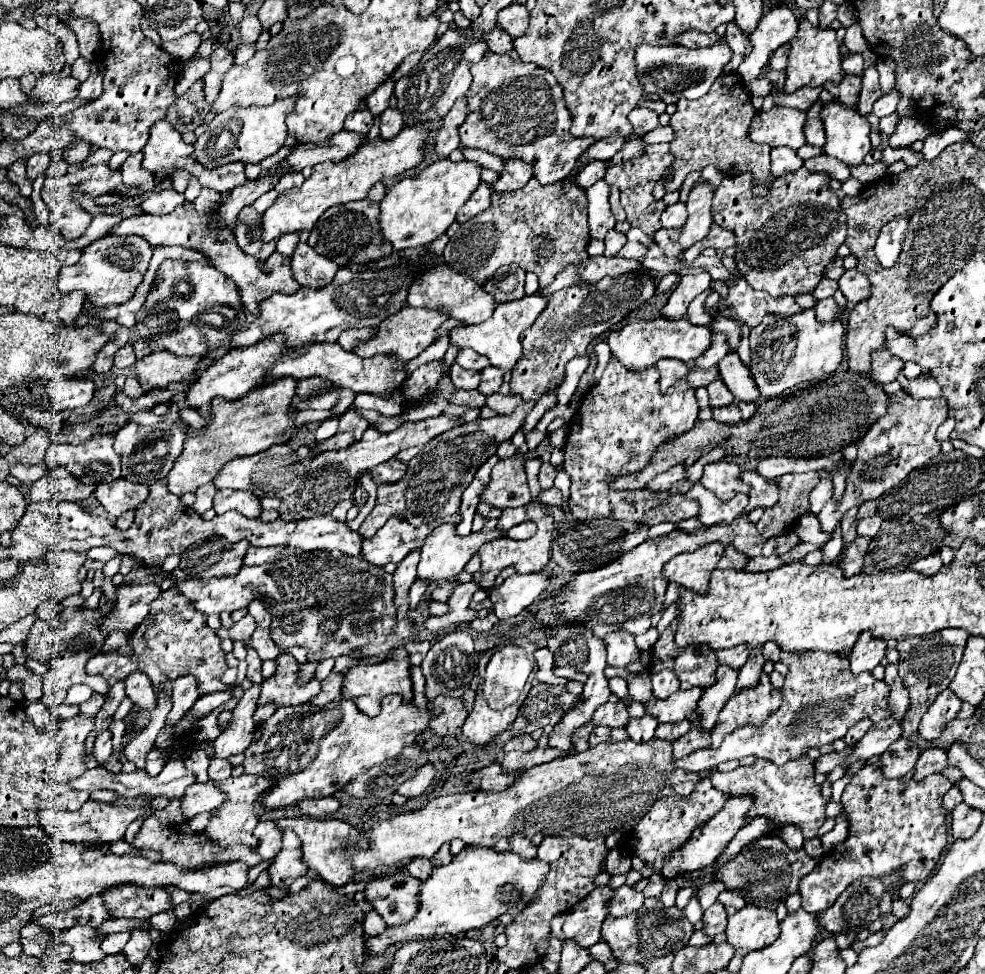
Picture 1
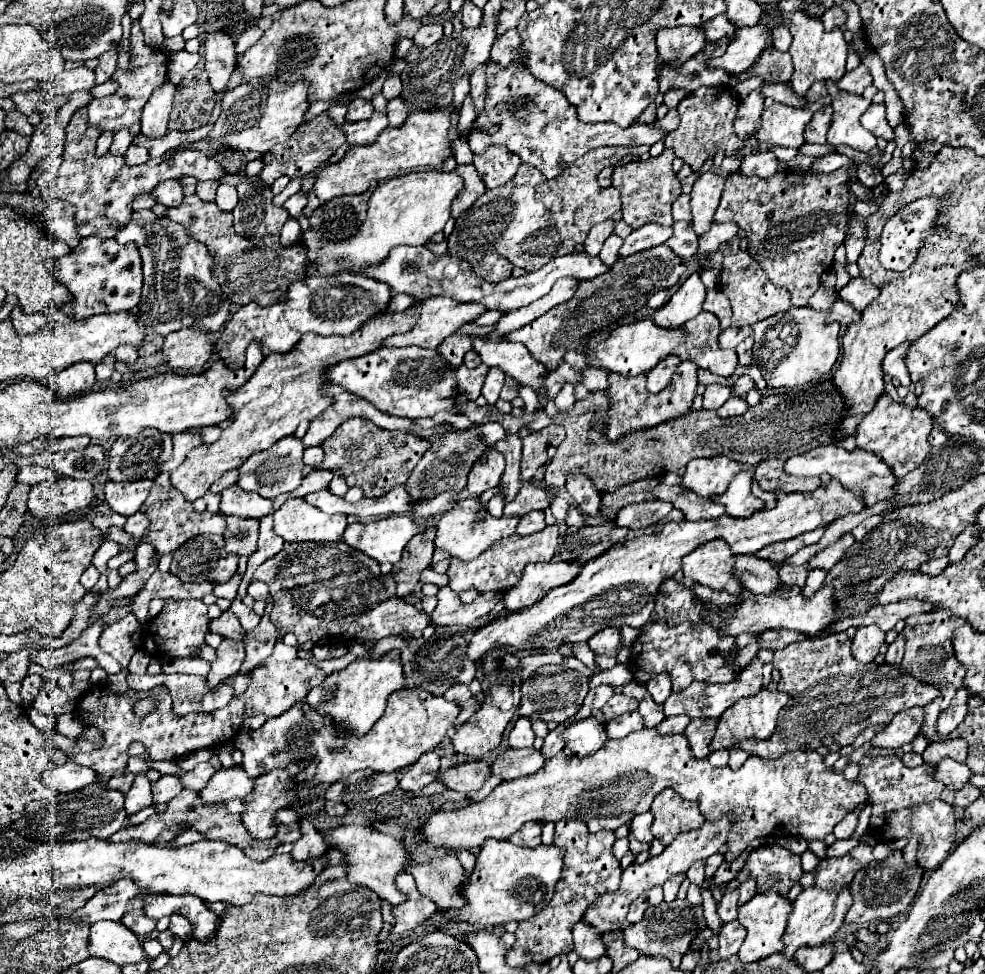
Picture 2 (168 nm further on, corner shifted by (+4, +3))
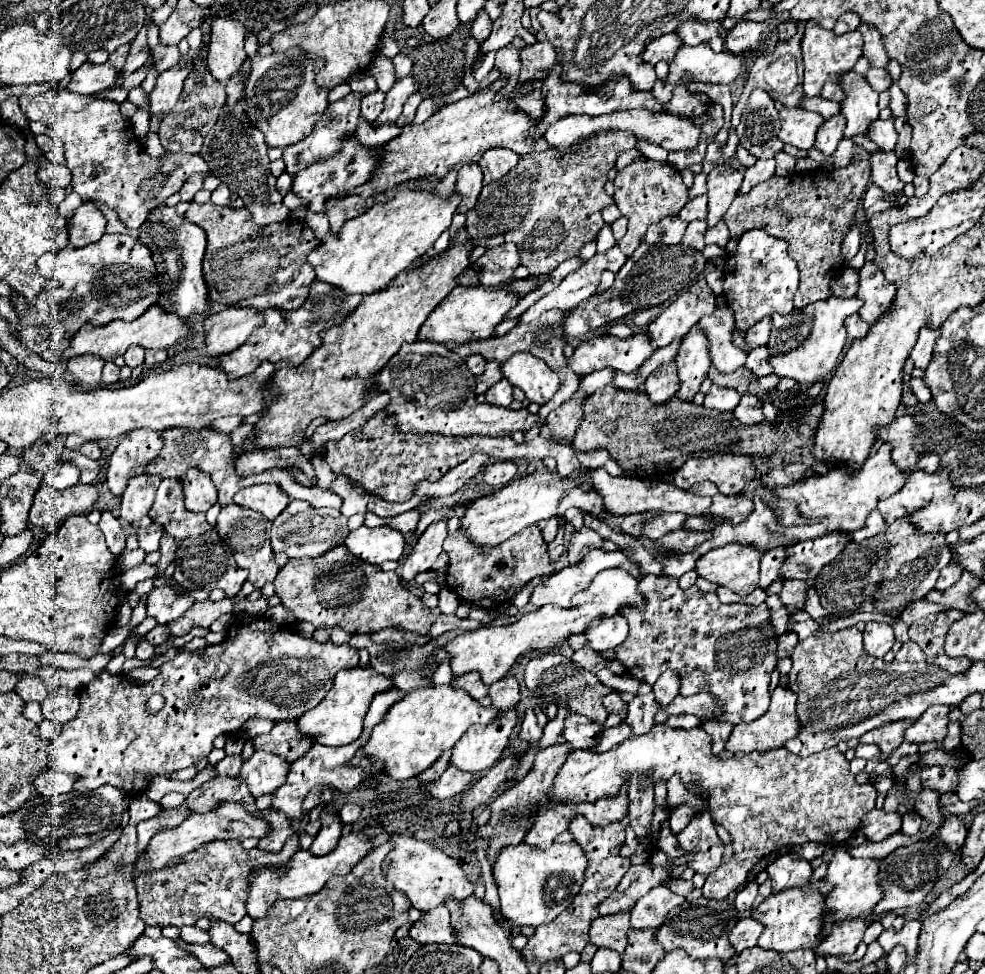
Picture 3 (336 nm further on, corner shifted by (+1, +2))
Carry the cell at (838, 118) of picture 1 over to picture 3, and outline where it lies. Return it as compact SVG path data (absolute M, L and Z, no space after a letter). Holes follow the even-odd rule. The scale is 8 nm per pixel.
M855 71L847 73L841 79L841 87L847 93L845 101L841 103L843 105L841 113L847 119L845 137L865 133L869 129L871 121L879 119L879 107L877 107L879 93L871 89L871 85L867 83L865 75L859 75Z

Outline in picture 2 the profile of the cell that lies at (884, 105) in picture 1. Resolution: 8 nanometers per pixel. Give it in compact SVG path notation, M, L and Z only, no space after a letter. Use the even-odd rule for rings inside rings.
M872 104L864 114L862 114L862 124L866 130L870 130L874 136L882 136L886 140L894 138L894 130L886 122L886 106L884 104Z

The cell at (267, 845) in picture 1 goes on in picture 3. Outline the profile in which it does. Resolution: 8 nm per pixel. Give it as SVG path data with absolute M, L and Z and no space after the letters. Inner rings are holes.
M313 809L309 815L311 815L311 819L305 825L305 831L315 837L319 833L319 829L321 829L321 809Z

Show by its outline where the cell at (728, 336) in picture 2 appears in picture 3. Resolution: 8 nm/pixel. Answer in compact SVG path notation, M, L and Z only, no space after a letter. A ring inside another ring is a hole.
M763 317L763 321L755 323L751 327L751 331L747 331L745 339L747 339L747 345L749 347L765 347L767 341L769 341L769 335L771 335L771 329L773 329L773 323L771 323L771 317Z

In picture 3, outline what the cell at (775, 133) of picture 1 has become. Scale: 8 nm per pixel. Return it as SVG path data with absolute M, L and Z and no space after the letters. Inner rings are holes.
M783 107L779 111L781 115L781 131L779 139L783 143L791 143L797 149L811 149L815 143L817 129L825 121L819 113L811 113L805 109L787 109Z

